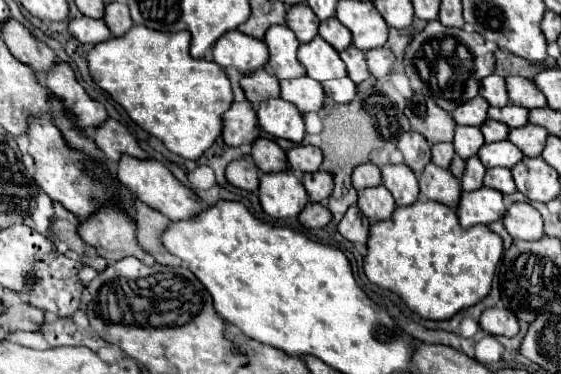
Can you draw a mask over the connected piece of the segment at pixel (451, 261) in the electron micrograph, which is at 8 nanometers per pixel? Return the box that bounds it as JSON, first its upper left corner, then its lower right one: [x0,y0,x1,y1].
[363,200,503,320]

